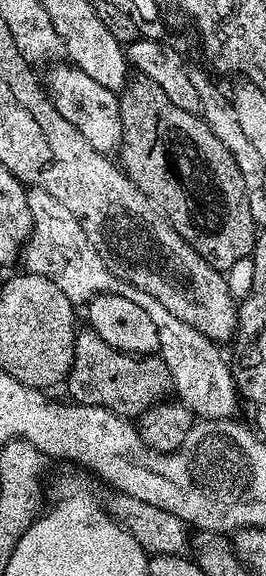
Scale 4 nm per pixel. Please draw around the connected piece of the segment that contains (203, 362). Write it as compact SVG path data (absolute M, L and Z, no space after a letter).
M32 189L27 194L32 229L22 248L22 263L24 259L25 265L28 266L25 268L33 275L41 275L54 281L54 285L58 285L58 289L62 289L62 293L66 293L66 297L74 305L87 305L94 295L101 293L126 297L126 301L134 301L134 305L142 305L142 310L150 316L150 321L154 321L154 329L158 329L158 345L160 346L158 354L163 357L166 369L170 369L175 394L180 394L177 395L179 402L183 403L193 416L201 419L233 418L237 414L235 411L238 392L236 382L232 380L229 360L226 361L220 356L221 348L202 333L198 333L198 329L186 325L186 321L178 321L178 317L174 317L174 313L170 313L170 309L166 309L157 298L150 297L150 293L144 293L142 289L126 282L125 279L118 278L113 271L109 271L106 261L98 257L98 249L90 245L78 217L74 217L74 213L70 213L70 209L64 208L59 201L54 201L50 193Z

